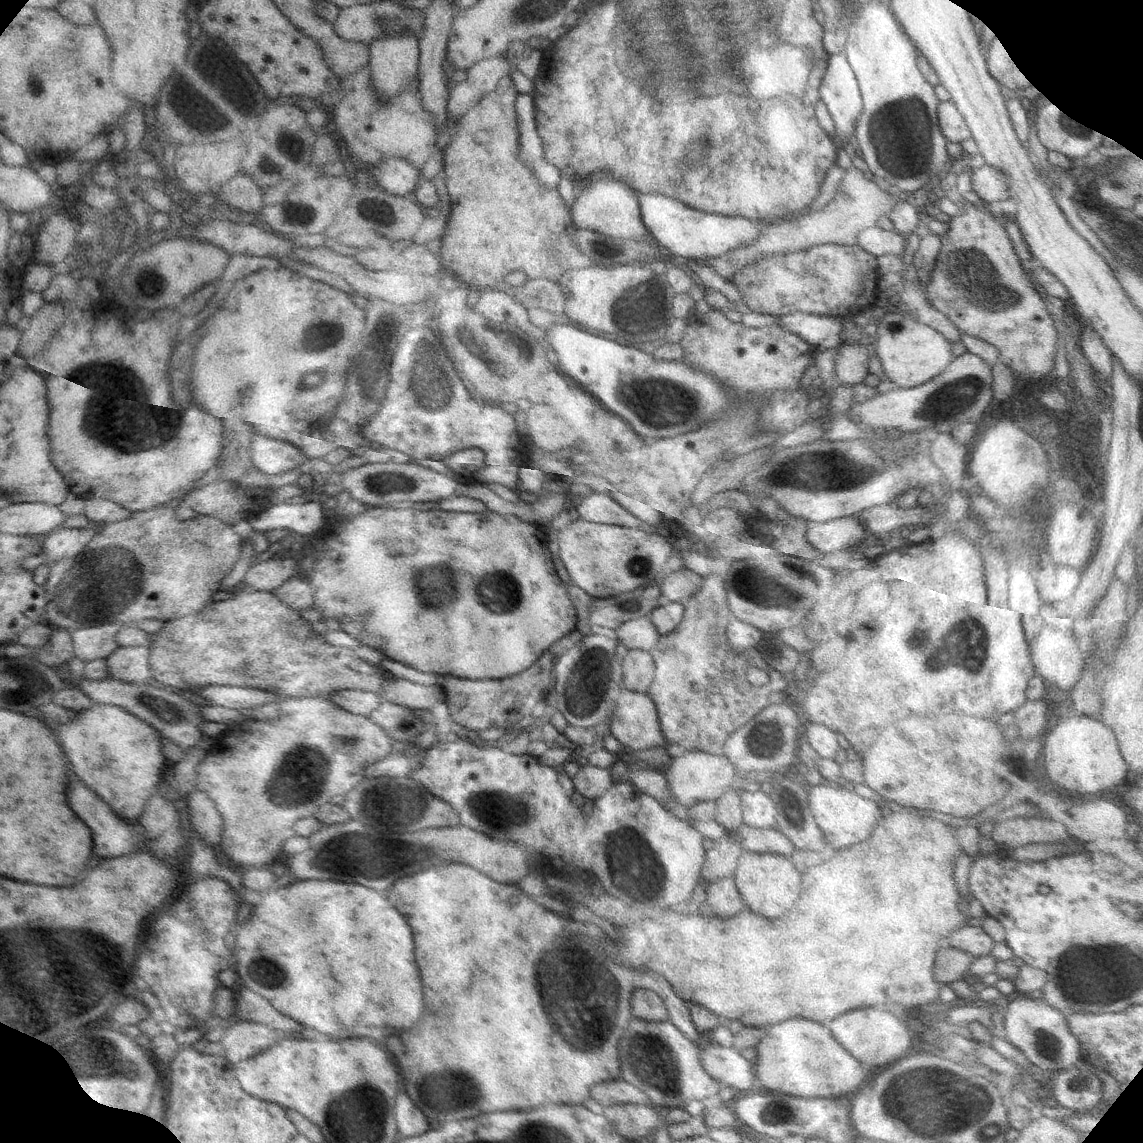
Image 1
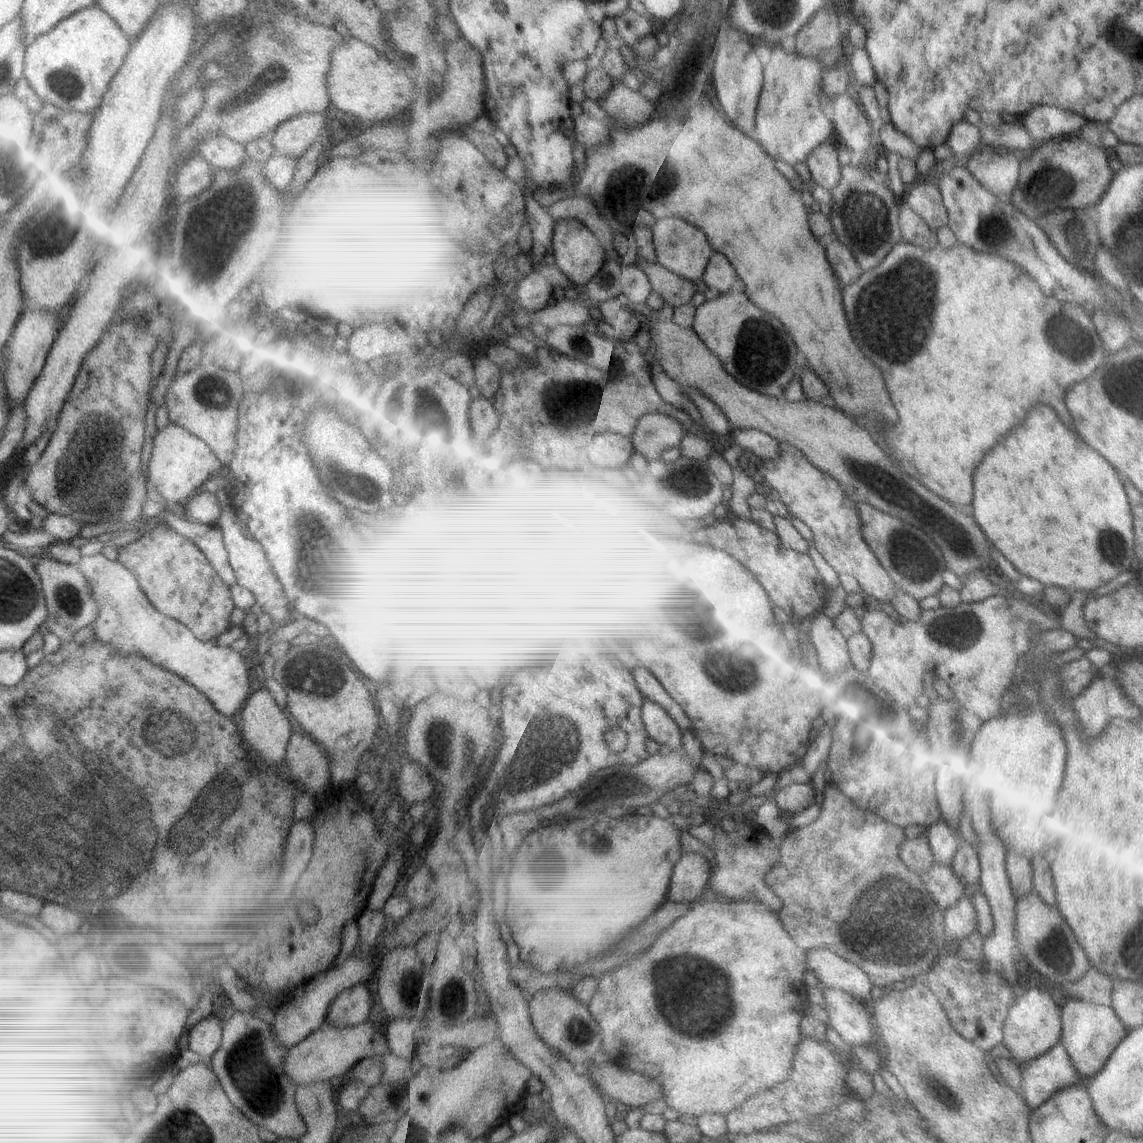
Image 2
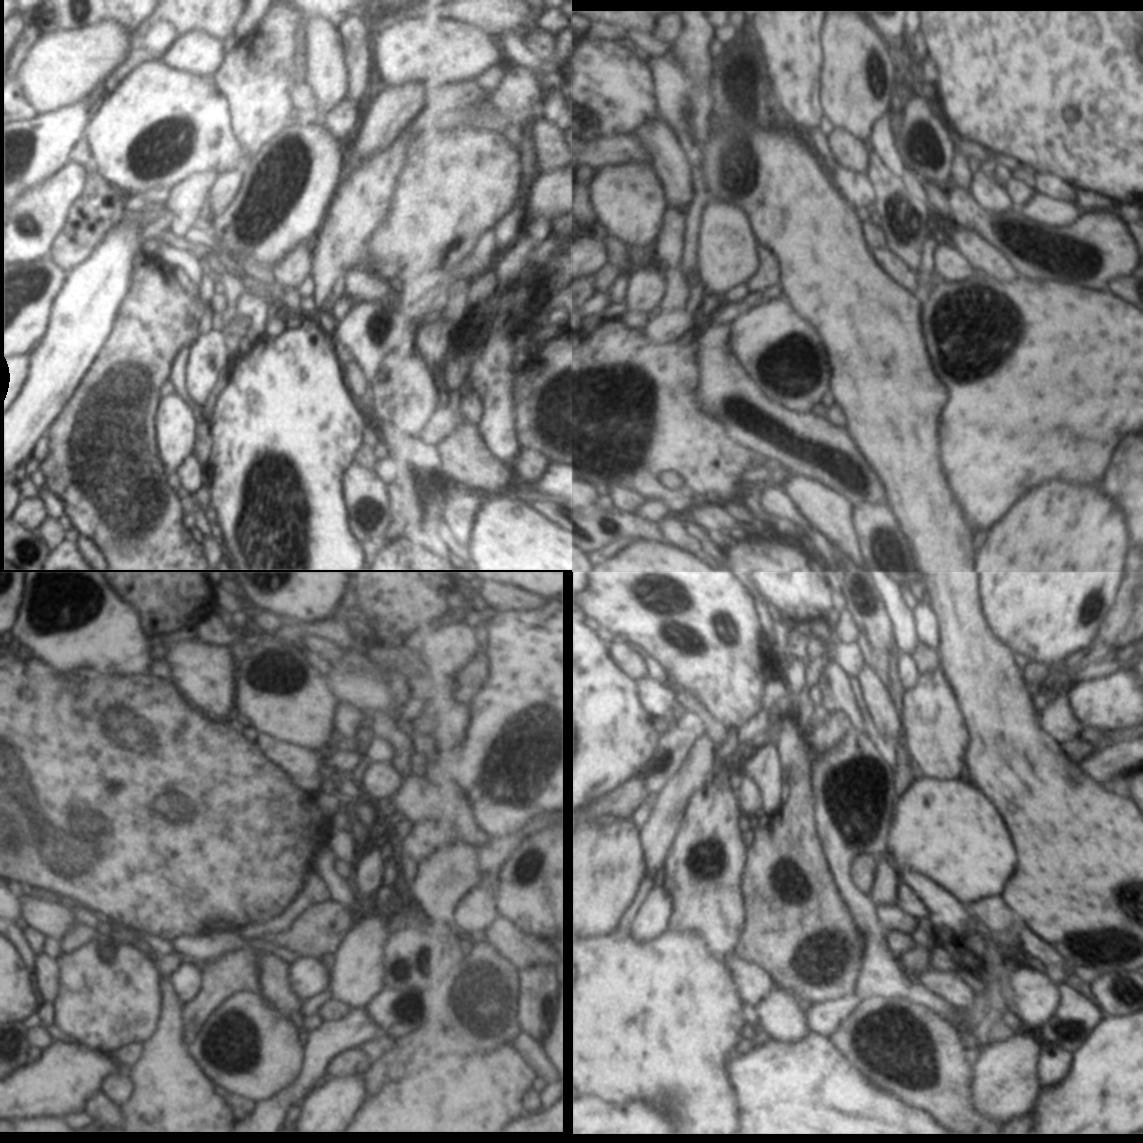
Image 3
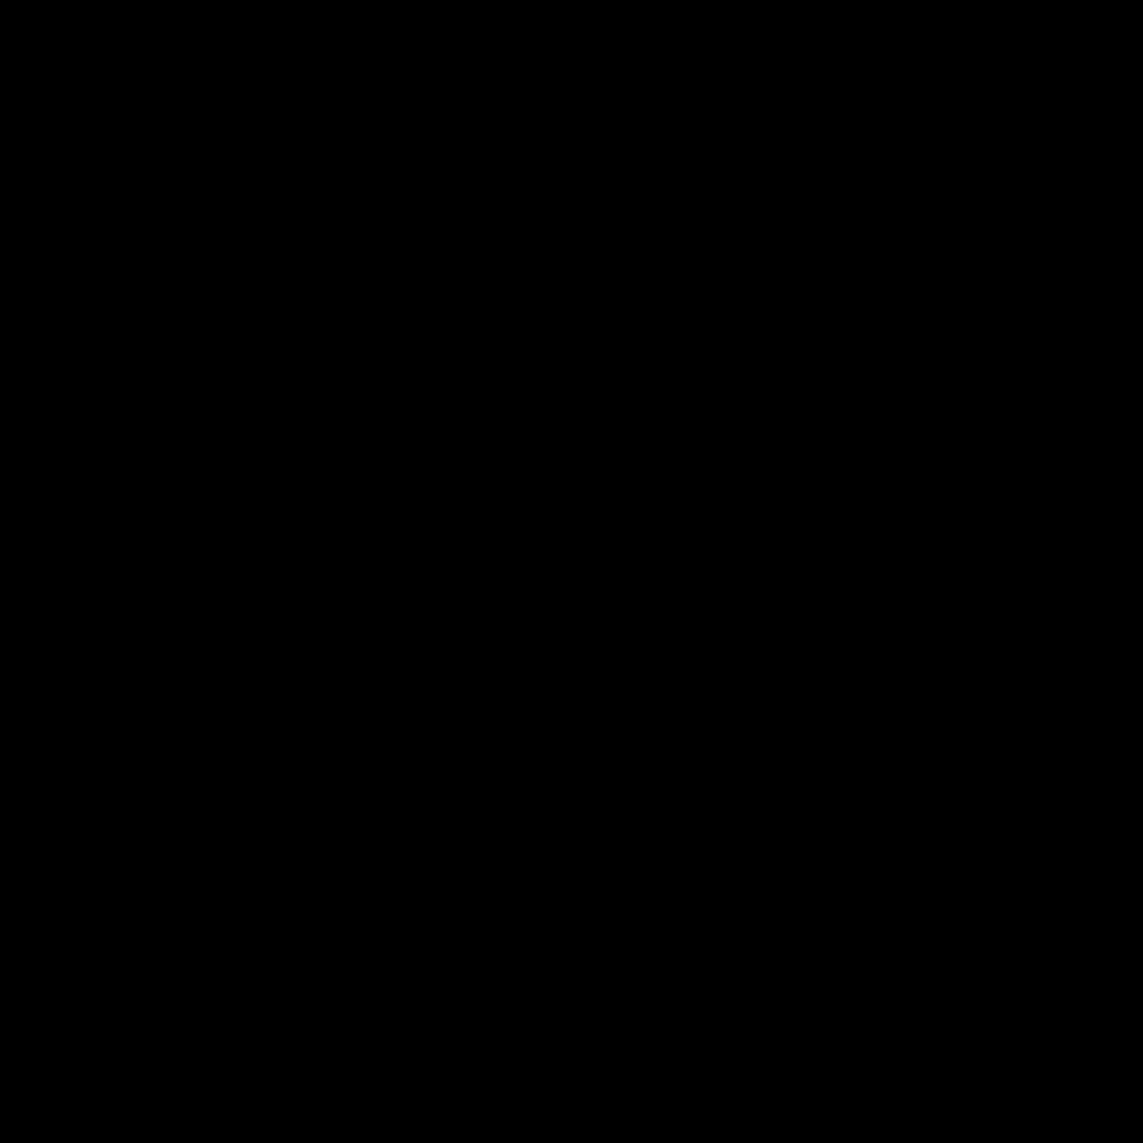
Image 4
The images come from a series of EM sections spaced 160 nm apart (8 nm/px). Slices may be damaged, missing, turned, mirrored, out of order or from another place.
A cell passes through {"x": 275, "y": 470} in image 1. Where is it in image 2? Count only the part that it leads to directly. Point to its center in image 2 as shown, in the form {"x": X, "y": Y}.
{"x": 691, "y": 878}

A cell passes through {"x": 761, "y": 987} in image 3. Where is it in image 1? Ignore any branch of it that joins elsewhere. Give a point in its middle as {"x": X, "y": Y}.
{"x": 65, "y": 543}

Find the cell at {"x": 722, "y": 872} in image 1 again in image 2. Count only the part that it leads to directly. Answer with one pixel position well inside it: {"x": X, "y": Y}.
{"x": 678, "y": 292}

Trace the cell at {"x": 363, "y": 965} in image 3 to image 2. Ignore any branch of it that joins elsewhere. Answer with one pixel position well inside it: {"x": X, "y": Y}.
{"x": 326, "y": 1052}

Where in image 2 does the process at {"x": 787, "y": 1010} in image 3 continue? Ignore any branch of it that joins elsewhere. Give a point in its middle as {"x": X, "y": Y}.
{"x": 851, "y": 1021}

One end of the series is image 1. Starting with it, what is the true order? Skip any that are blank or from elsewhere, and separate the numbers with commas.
1, 2, 3

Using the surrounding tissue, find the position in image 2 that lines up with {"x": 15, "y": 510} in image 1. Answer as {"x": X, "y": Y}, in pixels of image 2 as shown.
{"x": 867, "y": 1053}

